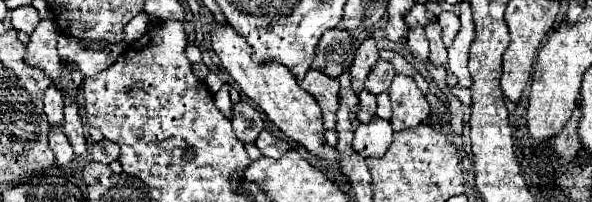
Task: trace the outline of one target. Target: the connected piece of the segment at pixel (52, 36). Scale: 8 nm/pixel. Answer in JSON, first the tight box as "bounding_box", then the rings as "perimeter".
{"bounding_box":[27,19,63,81],"perimeter":[[[45,19],[37,25],[31,35],[31,43],[27,45],[27,65],[43,69],[53,81],[59,79],[63,71],[63,63],[57,53],[57,37],[59,29],[51,19]]]}

